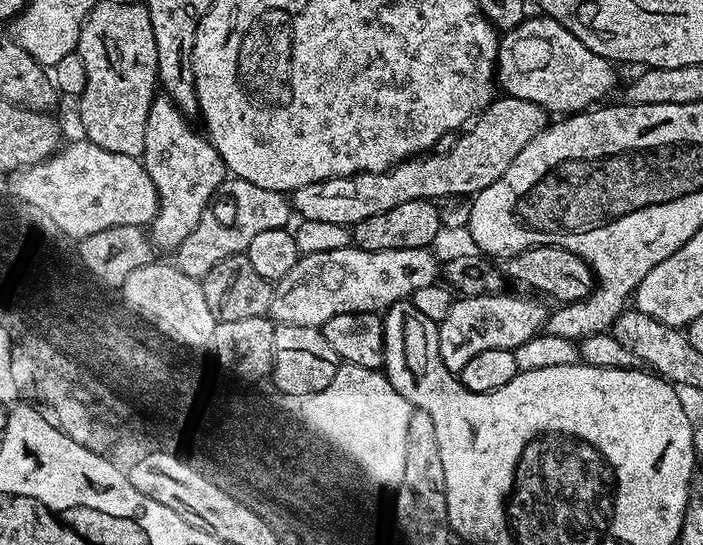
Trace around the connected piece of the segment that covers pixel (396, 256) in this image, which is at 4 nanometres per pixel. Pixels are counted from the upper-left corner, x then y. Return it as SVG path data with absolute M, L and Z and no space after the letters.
M351 246L344 249L327 250L322 253L310 253L301 255L300 261L291 268L290 274L286 274L281 280L275 281L272 289L272 301L268 307L271 319L276 324L293 324L294 326L310 326L311 328L323 329L326 322L330 322L330 318L334 318L334 314L354 314L355 312L374 312L383 313L384 309L392 304L397 304L399 300L411 298L414 290L422 290L422 286L430 286L437 283L438 280L438 260L431 256L428 248L411 248L410 250L378 250L372 253L370 250L362 250L361 248Z

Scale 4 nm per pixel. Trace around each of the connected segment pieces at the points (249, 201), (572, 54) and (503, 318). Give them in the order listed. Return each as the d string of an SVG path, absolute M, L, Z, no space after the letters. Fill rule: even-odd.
M235 178L225 179L218 189L218 195L213 199L209 208L204 211L202 218L198 218L198 226L194 226L194 230L190 230L190 234L186 234L184 241L174 249L174 256L176 256L174 257L175 266L178 270L182 270L182 274L190 274L190 278L203 281L204 276L210 274L210 270L214 270L214 266L218 266L218 262L222 262L222 258L230 258L231 256L247 253L251 240L257 234L262 234L265 230L288 228L293 223L293 220L292 201L285 193L266 190L262 186L254 186L254 182L246 182ZM221 206L228 206L229 208L229 220L224 222L215 211L215 209L220 209Z
M543 14L536 16L527 17L519 26L501 35L499 52L496 55L496 79L499 89L505 95L534 102L549 113L560 112L556 114L564 116L587 111L590 107L605 101L602 99L612 90L614 92L617 87L615 65L590 51L585 43L575 38L574 34L566 30L556 19Z
M505 290L494 296L460 296L453 299L446 318L438 325L440 361L450 371L459 374L470 358L485 350L498 350L499 344L509 344L515 349L544 331L544 321L550 316L550 312L544 309L545 301L532 294L511 296L510 292Z

